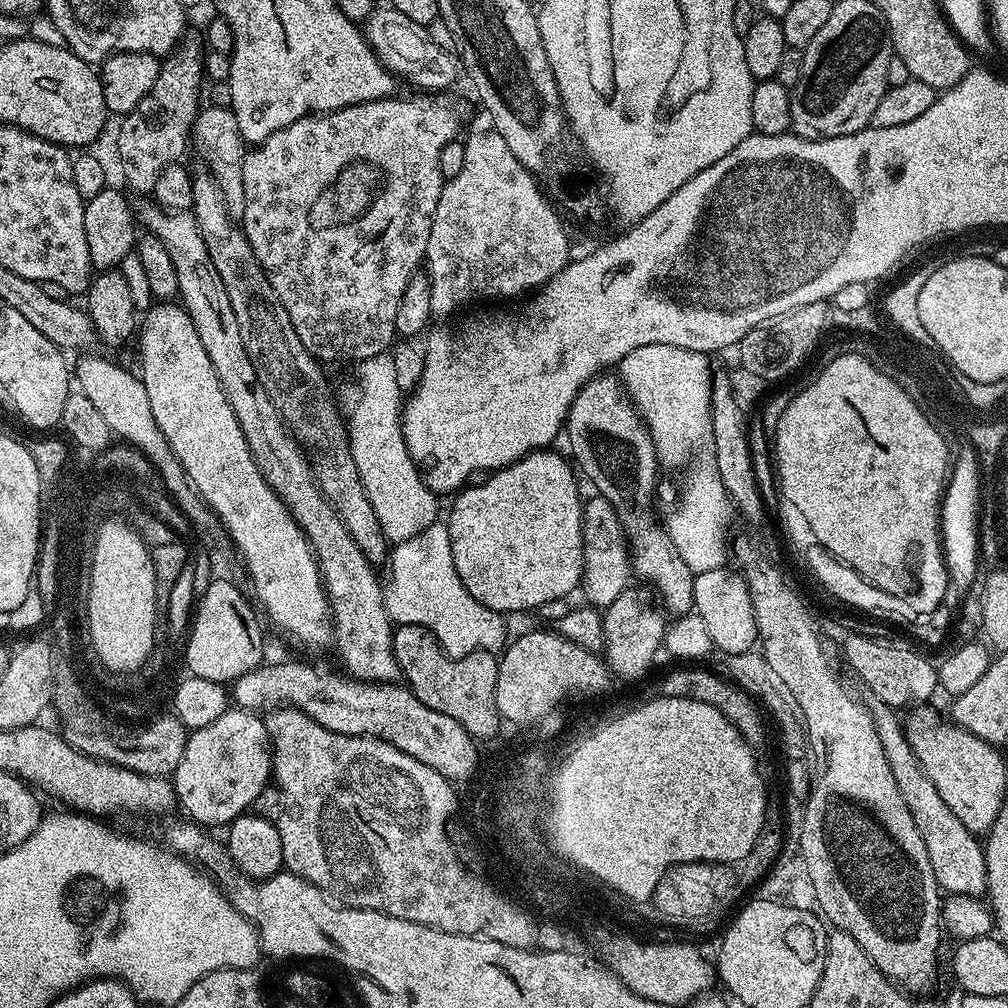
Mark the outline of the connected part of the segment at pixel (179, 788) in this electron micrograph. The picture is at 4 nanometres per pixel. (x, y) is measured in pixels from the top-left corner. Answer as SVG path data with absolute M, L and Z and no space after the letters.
M229 707L210 726L195 729L186 742L182 762L174 773L174 796L201 826L227 826L251 809L254 798L273 779L272 750L263 719L255 712Z

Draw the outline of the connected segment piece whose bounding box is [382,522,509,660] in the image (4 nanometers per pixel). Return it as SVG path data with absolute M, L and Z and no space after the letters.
M447 523L426 526L422 534L395 545L386 557L387 568L388 577L383 577L382 587L384 605L393 625L413 624L430 629L440 649L455 660L475 652L503 653L509 639L505 617L482 606L458 578Z

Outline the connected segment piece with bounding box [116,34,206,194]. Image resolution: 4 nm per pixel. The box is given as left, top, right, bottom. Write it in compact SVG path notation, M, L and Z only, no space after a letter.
M185 35L184 39L163 57L158 82L154 82L151 96L142 98L133 112L128 113L119 121L120 129L116 132L116 152L120 155L120 164L124 167L124 176L128 184L136 192L151 193L152 187L158 182L158 174L168 164L175 164L181 159L180 155L190 148L192 127L196 121L196 115L201 110L202 88L200 92L200 80L205 79L204 57L205 49L202 47L202 40L199 35Z

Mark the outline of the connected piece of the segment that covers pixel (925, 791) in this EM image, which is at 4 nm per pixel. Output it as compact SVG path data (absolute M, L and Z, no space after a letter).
M873 699L870 704L872 721L878 730L878 738L882 741L882 750L886 753L886 760L890 762L890 770L894 773L894 780L898 782L898 790L902 793L902 799L906 801L906 807L910 810L910 818L914 818L914 826L918 826L918 834L922 834L922 842L926 842L926 854L930 858L930 866L934 870L936 883L940 885L945 893L957 896L966 894L967 896L983 897L988 890L988 871L986 870L986 858L984 857L984 844L962 822L950 811L950 806L942 802L941 795L938 794L938 786L930 782L930 778L924 773L924 768L920 765L920 759L914 754L914 750L908 741L908 735L904 733L904 724L898 717L897 709L883 704L878 699Z

